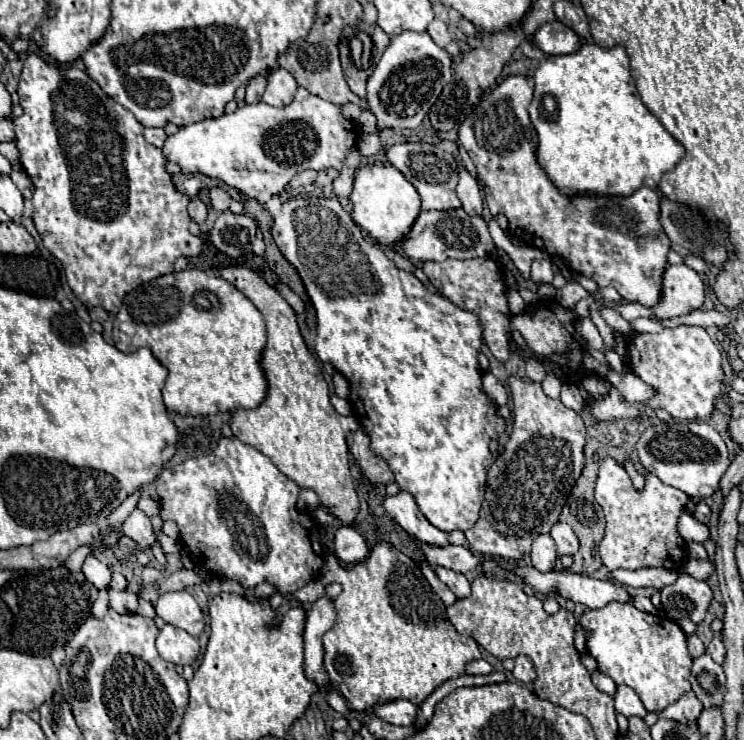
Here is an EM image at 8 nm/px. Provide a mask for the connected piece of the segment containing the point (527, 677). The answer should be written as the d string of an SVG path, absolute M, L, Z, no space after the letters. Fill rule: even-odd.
M518 656L516 658L516 666L512 670L512 676L518 680L518 682L524 682L524 684L530 684L536 680L536 670L534 670L534 664L528 656Z

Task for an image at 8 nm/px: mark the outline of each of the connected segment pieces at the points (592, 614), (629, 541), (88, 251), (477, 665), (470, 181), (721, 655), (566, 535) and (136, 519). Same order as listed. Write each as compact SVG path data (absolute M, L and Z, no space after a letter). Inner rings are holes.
M614 602L600 610L586 610L576 630L586 632L586 648L596 658L600 672L636 690L648 712L660 712L690 690L692 658L686 648L686 634L676 622Z
M604 458L596 480L596 502L606 516L604 538L598 544L602 564L610 571L668 568L680 572L686 564L686 542L678 532L678 518L690 500L688 494L662 484L654 474L646 474L644 488L636 490L626 470L614 458Z
M36 54L24 60L18 96L24 114L14 118L12 124L20 164L34 184L34 226L44 246L62 262L68 286L86 308L102 306L106 312L116 314L122 298L130 290L174 272L174 260L178 256L188 258L200 254L200 238L188 232L190 216L186 206L190 198L176 190L166 170L166 156L162 158L162 150L144 140L144 126L130 110L106 96L76 66L52 64Z
M474 660L466 666L466 674L490 674L494 668L486 660Z
M460 166L460 182L458 182L456 192L458 192L458 198L460 198L460 202L462 202L462 208L464 208L470 216L482 214L484 202L482 202L480 186L478 186L478 182L466 172L464 166Z
M714 636L714 638L710 640L710 644L708 644L708 654L710 654L710 658L712 658L714 662L718 662L718 664L724 662L724 658L726 658L726 648L724 648L722 638Z
M564 522L554 524L550 536L554 538L560 556L564 556L564 554L576 554L578 552L578 538L576 538L574 530L568 524L564 524Z
M138 508L122 524L122 534L132 538L138 544L140 550L150 550L154 546L154 542L156 542L150 518L144 512L140 512Z

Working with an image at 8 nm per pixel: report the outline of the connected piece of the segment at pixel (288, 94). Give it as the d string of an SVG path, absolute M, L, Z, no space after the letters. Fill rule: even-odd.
M278 68L268 76L268 86L262 96L262 102L270 104L270 106L278 106L278 108L288 106L294 98L296 88L298 88L298 84L296 84L294 76L288 70Z

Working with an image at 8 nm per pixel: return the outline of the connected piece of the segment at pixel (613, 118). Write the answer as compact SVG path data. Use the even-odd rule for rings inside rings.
M582 44L574 54L548 56L534 74L534 98L528 108L538 134L536 160L548 180L564 196L630 196L640 186L656 188L664 172L672 170L684 156L684 148L662 128L660 120L642 104L630 76L626 50L614 46L604 50L596 44Z

